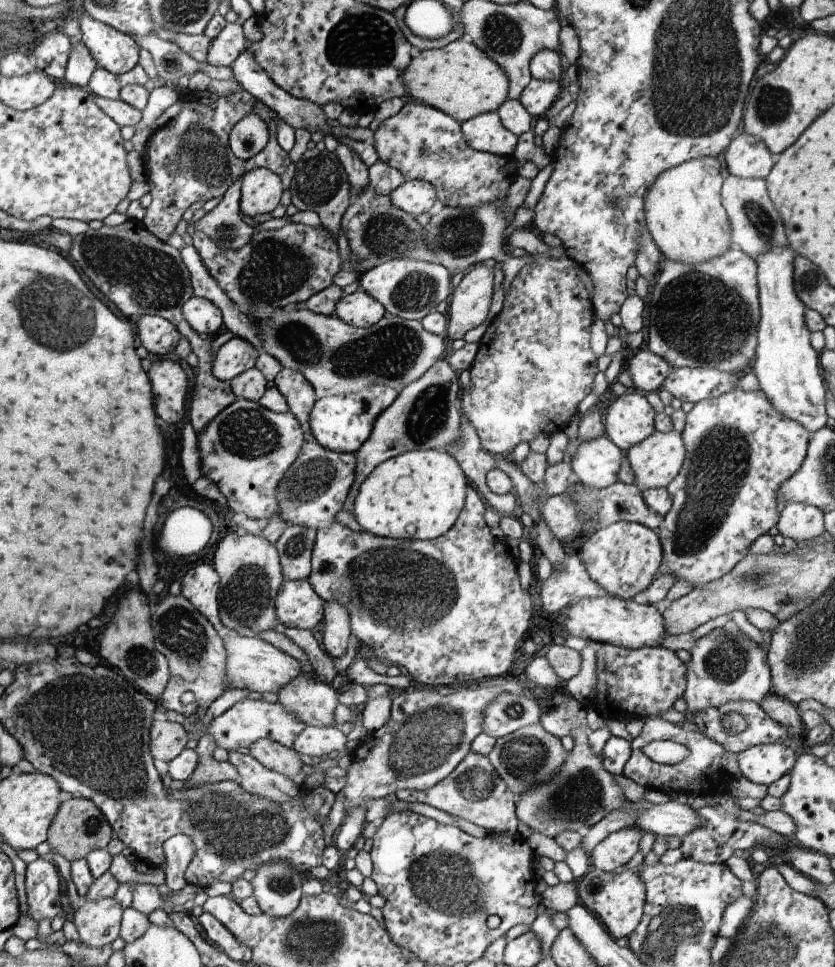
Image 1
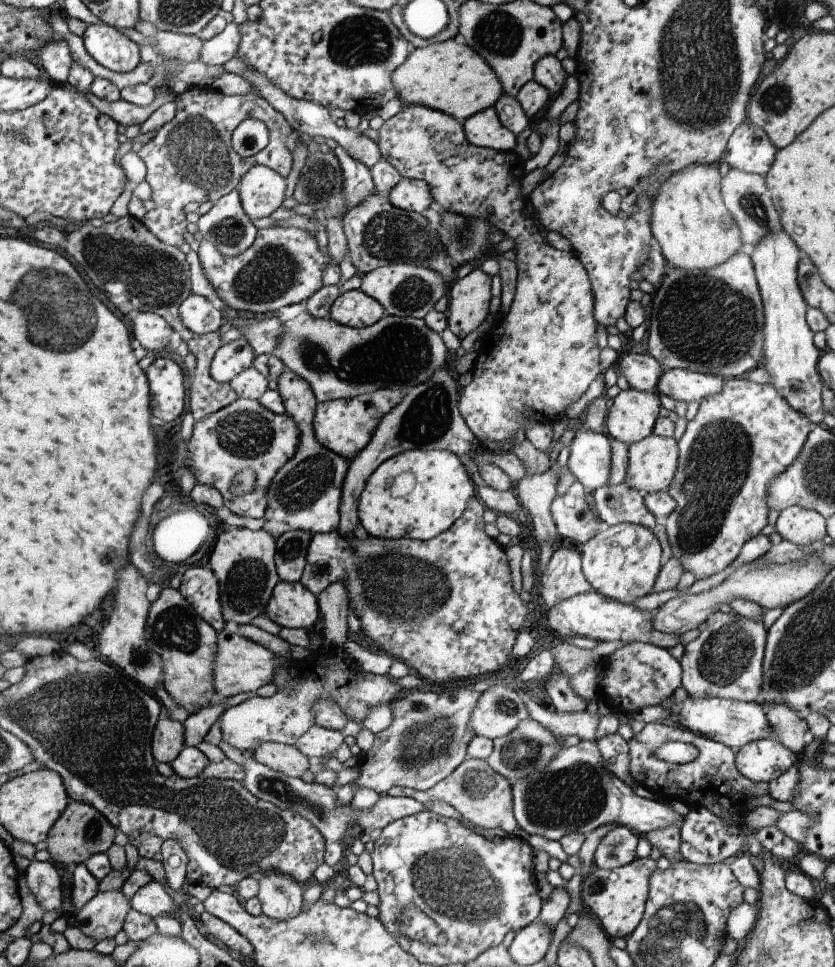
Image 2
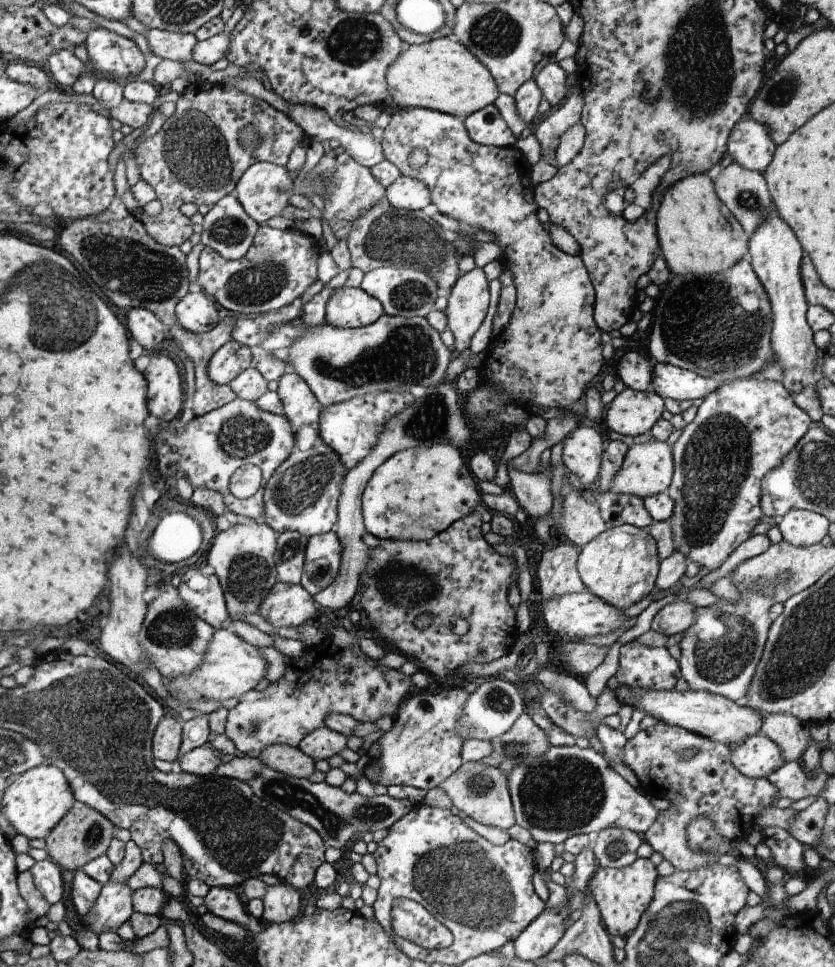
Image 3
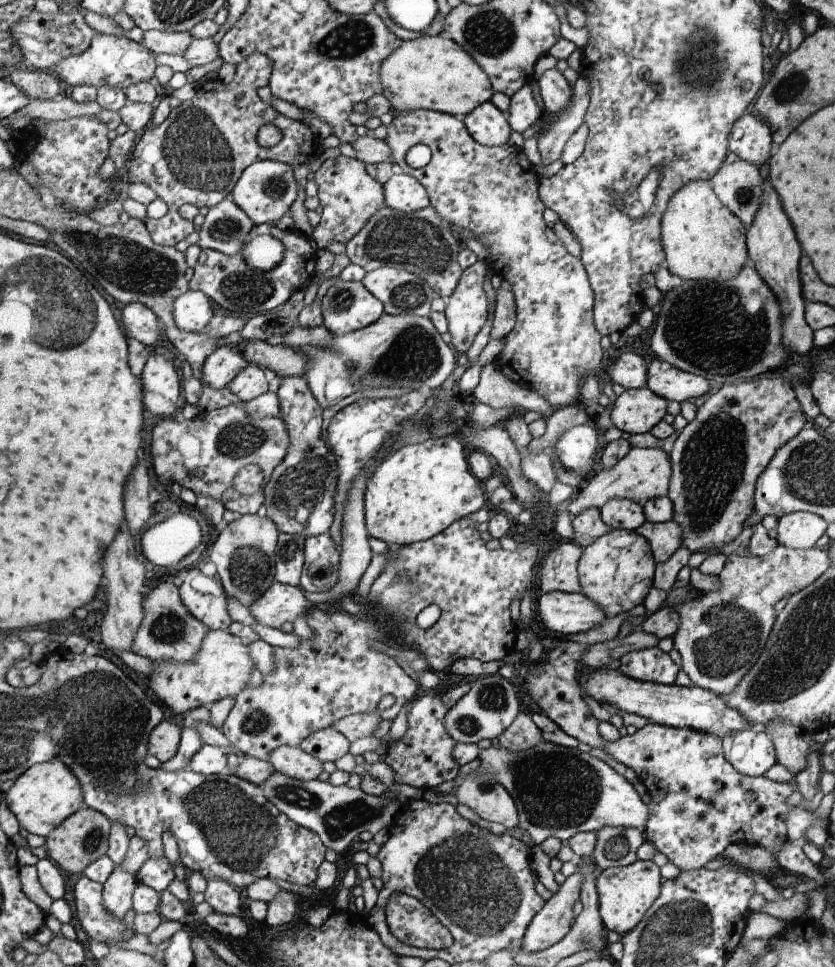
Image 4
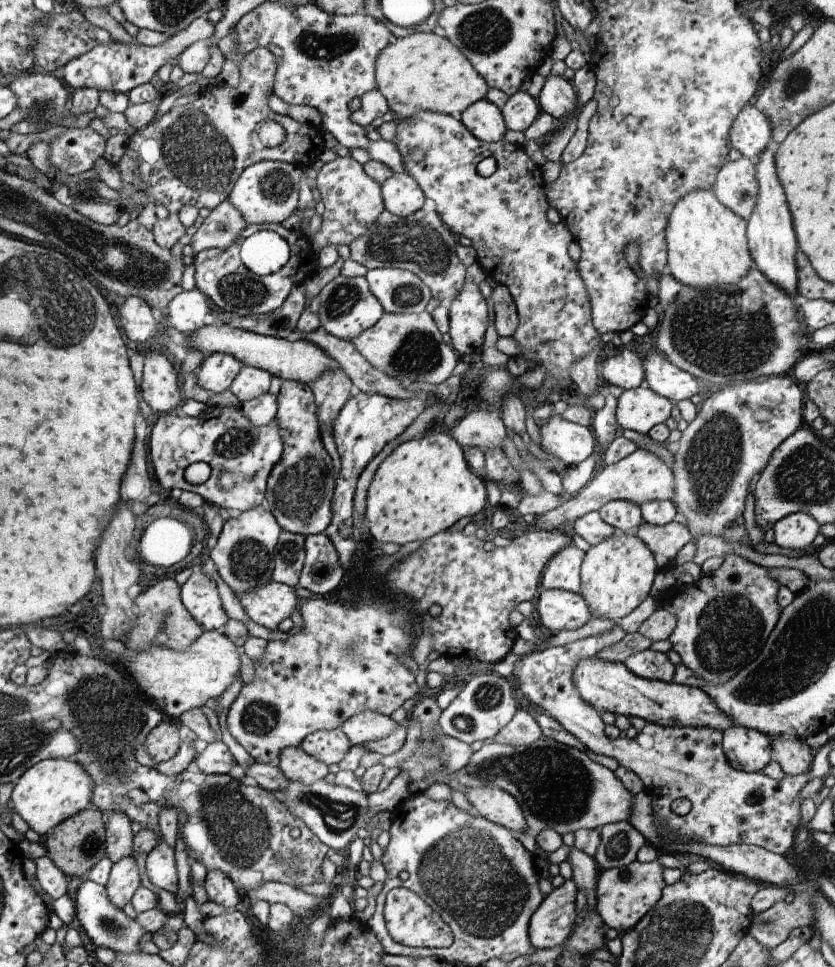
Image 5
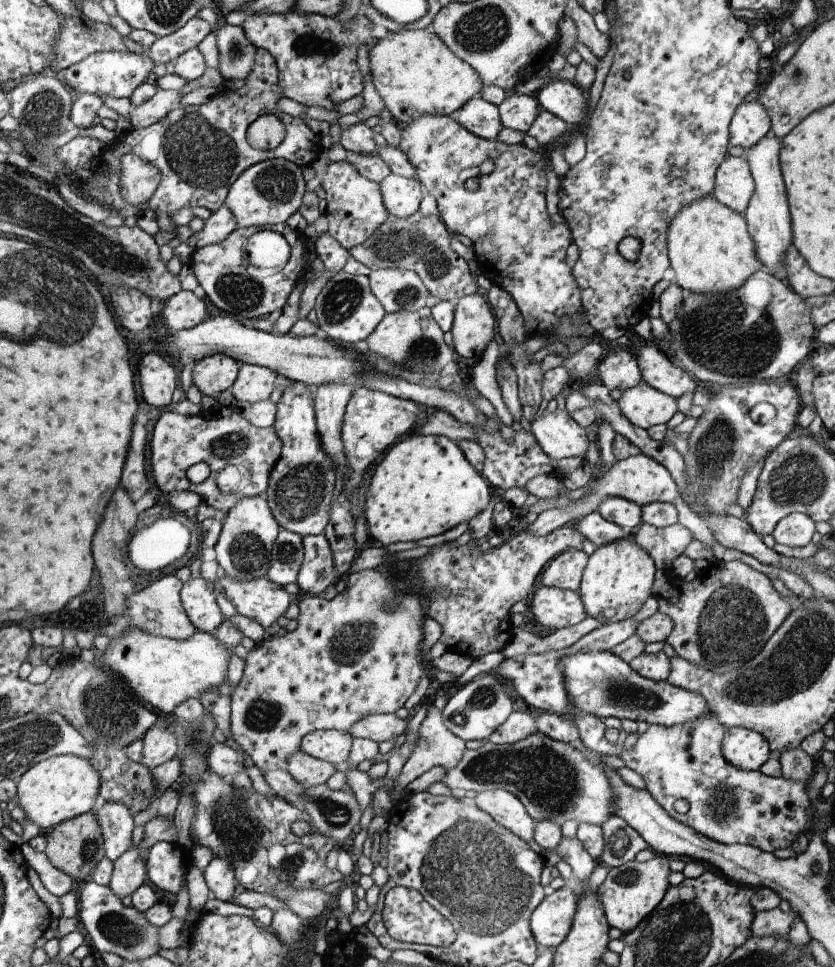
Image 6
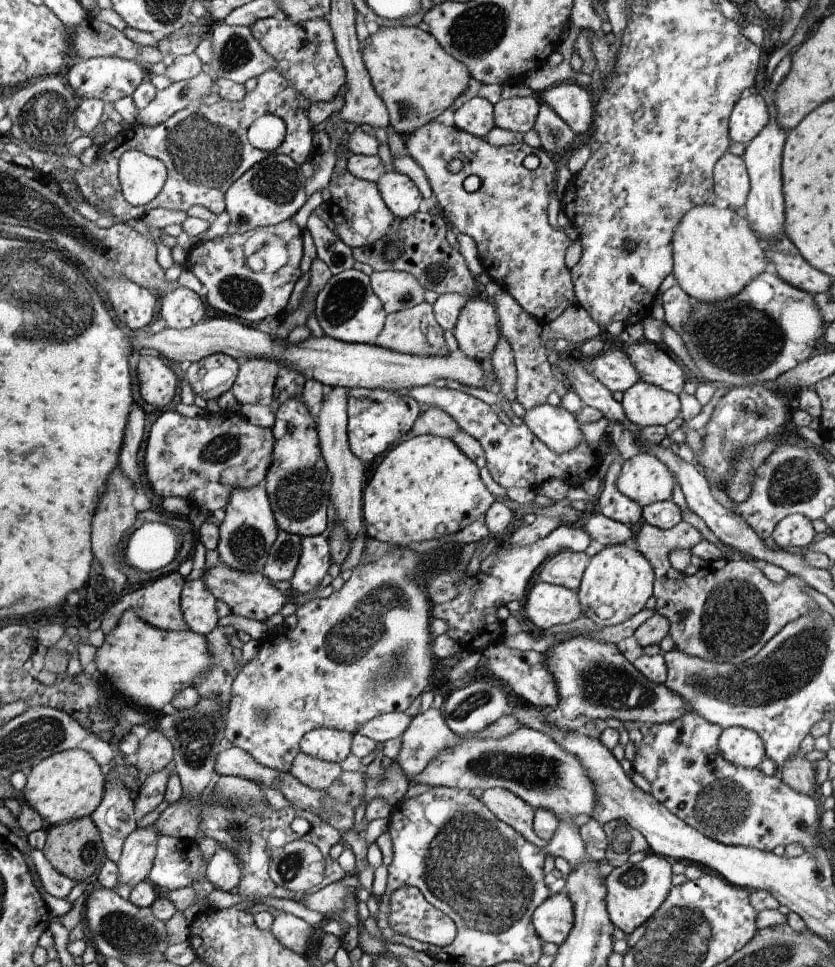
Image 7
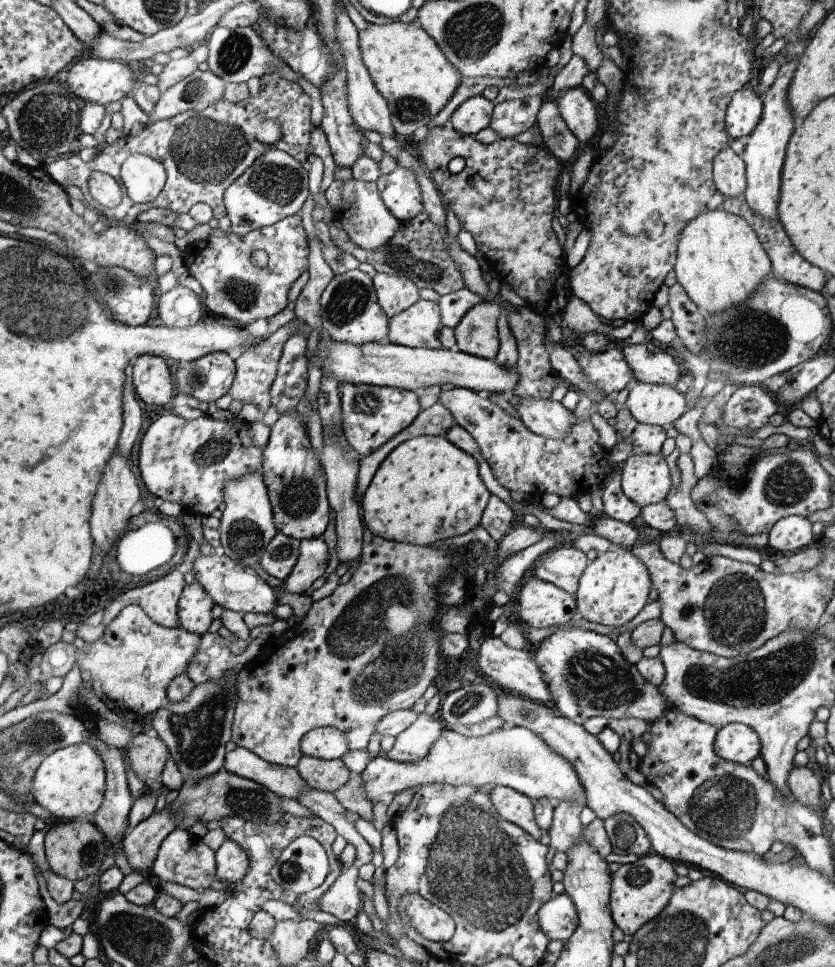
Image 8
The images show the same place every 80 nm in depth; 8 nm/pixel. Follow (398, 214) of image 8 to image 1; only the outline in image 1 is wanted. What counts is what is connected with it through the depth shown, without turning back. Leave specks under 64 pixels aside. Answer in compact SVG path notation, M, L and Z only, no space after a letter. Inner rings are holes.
M414 179L404 181L390 194L394 206L414 217L423 212L428 212L438 199L438 192L432 183L425 180Z

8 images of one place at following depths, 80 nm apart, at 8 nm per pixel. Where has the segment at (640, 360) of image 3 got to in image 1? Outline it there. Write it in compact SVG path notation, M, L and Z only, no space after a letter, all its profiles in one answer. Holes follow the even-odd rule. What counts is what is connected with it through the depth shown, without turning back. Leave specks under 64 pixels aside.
M639 350L624 367L633 382L633 388L644 394L658 392L662 383L674 370L664 359L649 350Z

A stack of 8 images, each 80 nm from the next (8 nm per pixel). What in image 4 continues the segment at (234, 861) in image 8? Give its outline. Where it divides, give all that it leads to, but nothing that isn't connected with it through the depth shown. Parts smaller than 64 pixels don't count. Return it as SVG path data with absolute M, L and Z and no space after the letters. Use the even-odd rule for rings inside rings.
M220 879L207 881L205 900L220 914L240 915L239 887Z

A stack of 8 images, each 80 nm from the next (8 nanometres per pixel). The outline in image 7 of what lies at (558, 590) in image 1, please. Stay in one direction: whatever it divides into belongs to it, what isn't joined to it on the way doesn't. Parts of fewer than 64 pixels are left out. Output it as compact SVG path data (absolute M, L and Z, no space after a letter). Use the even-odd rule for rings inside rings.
M564 550L540 564L540 580L564 586L578 593L582 576L588 567L590 557L586 552Z

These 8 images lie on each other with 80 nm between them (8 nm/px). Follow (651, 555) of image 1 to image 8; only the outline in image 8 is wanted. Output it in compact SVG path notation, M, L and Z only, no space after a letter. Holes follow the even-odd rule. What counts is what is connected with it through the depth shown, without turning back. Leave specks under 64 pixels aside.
M619 547L600 553L584 570L574 595L579 618L590 622L620 628L632 621L647 605L653 586L648 568L632 554L630 549Z

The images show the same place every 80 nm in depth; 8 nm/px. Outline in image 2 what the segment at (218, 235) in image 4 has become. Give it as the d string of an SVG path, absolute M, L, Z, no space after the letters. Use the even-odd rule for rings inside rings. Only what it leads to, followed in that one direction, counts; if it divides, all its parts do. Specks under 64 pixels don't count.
M237 188L219 198L197 224L203 240L214 245L227 259L248 250L259 230L244 212Z

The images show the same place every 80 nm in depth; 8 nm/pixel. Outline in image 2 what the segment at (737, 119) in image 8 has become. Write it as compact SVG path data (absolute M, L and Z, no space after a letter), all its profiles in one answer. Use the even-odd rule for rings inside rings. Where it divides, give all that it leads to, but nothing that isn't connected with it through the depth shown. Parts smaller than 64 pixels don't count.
M746 119L740 123L740 126L736 127L736 130L729 138L722 161L728 162L730 168L766 176L774 162L776 153L777 148L772 144L764 130Z

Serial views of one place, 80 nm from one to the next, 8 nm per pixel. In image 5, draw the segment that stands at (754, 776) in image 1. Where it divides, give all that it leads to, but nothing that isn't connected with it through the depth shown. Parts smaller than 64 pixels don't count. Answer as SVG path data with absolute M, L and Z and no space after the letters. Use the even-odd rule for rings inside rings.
M735 725L724 729L722 747L735 770L762 773L772 762L772 738L755 729Z

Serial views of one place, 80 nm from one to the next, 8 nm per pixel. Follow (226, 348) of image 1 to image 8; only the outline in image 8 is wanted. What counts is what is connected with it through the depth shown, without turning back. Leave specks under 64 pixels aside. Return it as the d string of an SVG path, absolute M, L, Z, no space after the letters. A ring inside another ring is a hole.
M212 352L198 360L188 362L184 368L177 368L176 388L180 390L180 393L193 396L198 401L216 402L230 392L235 382L235 374L235 356L227 352Z

